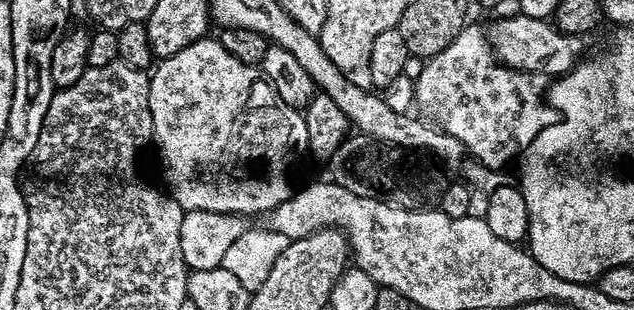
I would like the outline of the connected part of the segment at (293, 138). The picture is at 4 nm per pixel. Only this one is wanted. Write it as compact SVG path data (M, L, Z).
M211 37L198 38L193 44L189 44L189 48L181 48L181 52L162 59L149 74L151 79L149 84L149 112L153 116L153 146L159 149L159 162L163 165L163 178L167 181L168 186L166 186L166 189L185 212L205 210L240 216L263 213L263 215L266 215L268 212L276 210L282 202L287 202L291 198L293 193L291 181L295 178L295 165L298 164L299 157L302 154L308 153L309 128L305 128L303 114L294 110L289 104L285 104L285 100L281 100L281 96L277 96L277 92L271 87L270 82L263 77L260 67L242 63L222 46L218 37Z

